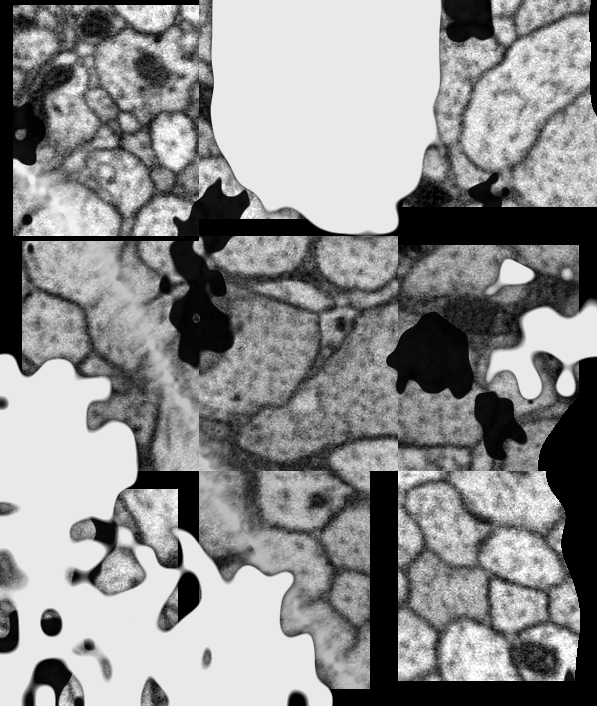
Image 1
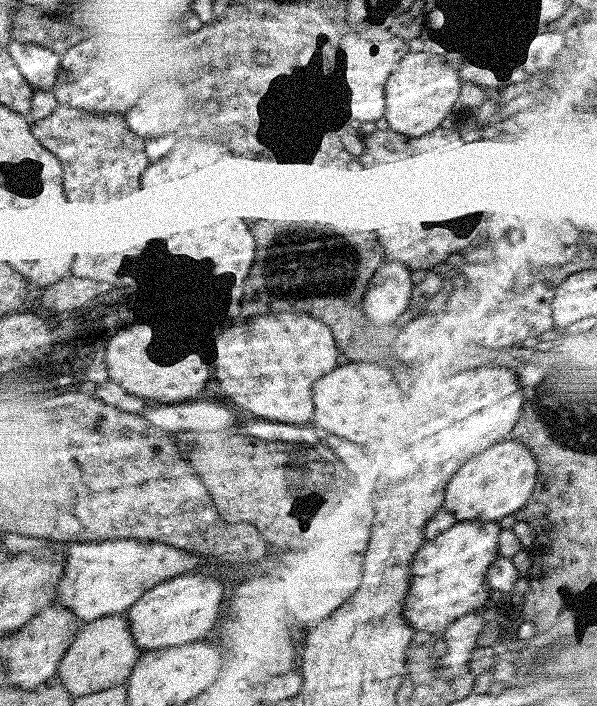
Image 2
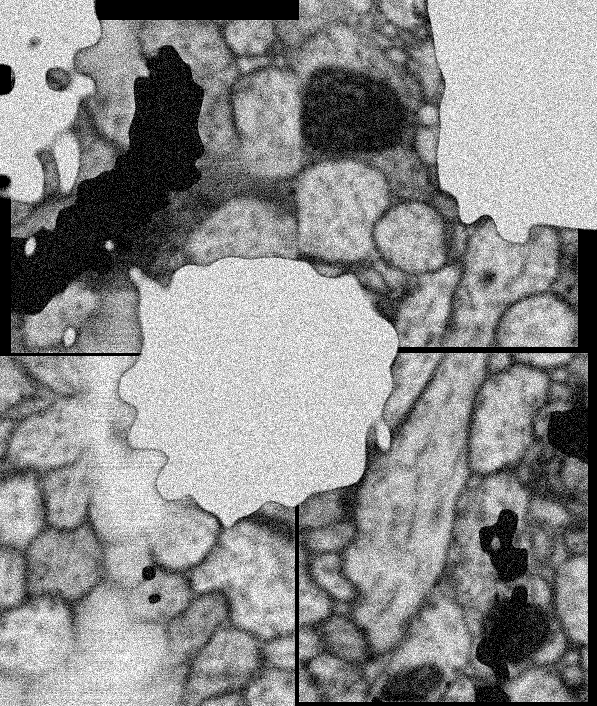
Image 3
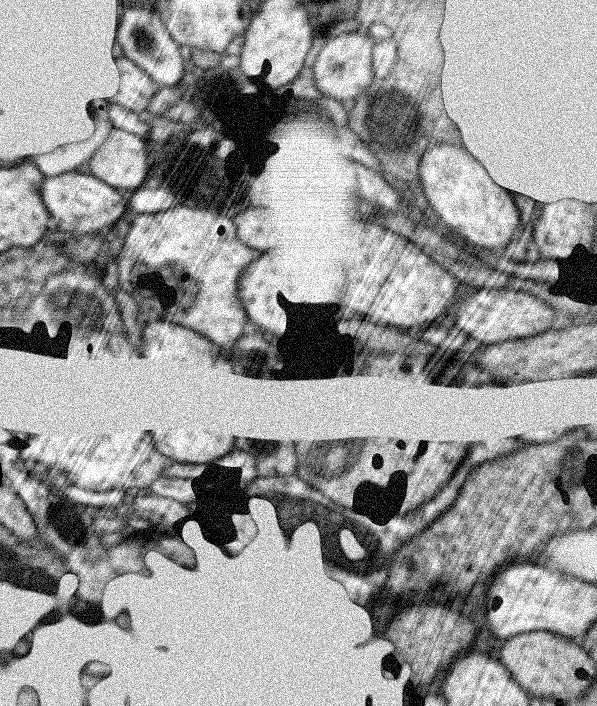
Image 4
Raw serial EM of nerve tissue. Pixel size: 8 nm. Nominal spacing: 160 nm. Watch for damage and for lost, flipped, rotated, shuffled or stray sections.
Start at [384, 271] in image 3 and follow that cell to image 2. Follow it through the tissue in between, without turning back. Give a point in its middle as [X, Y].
[352, 455]

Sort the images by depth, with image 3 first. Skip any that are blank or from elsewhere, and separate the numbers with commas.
3, 2, 1, 4

